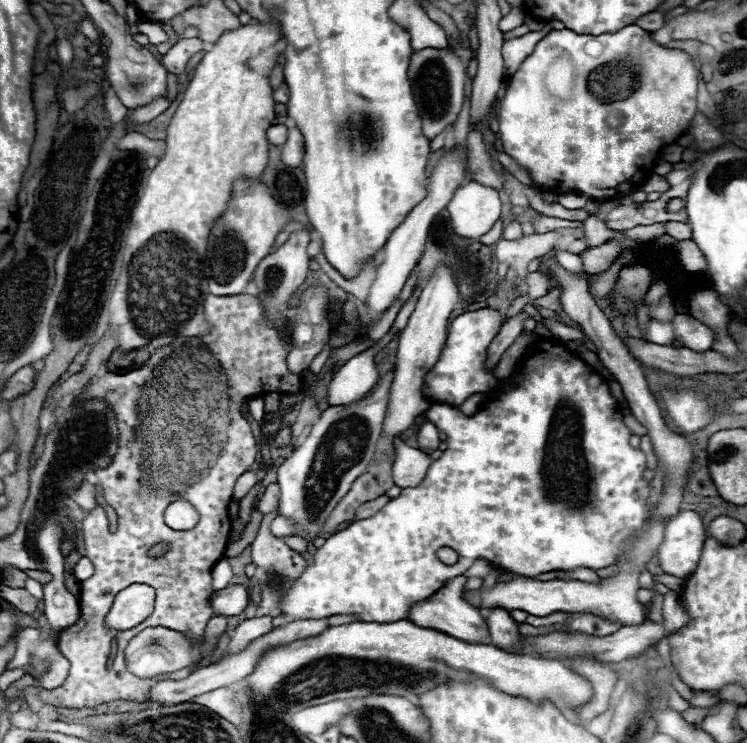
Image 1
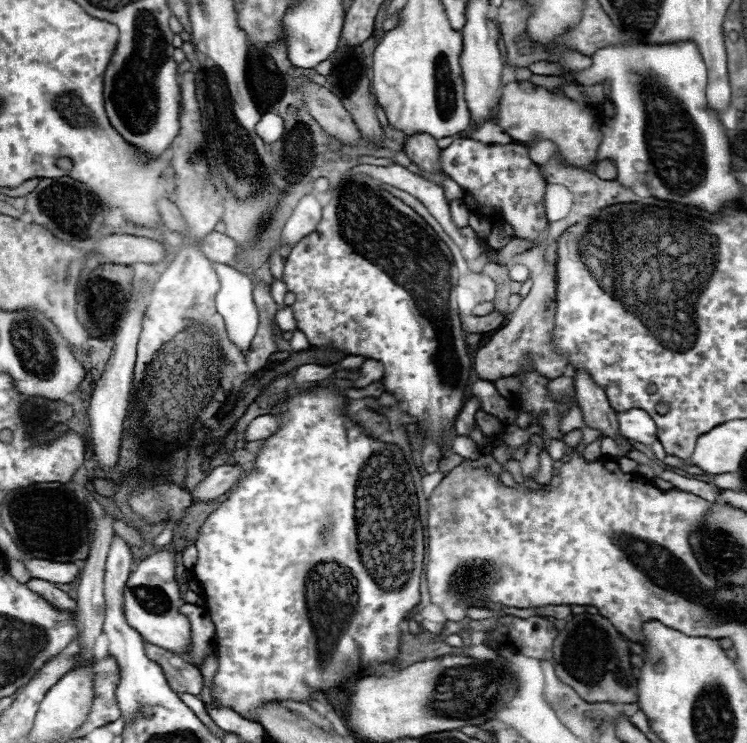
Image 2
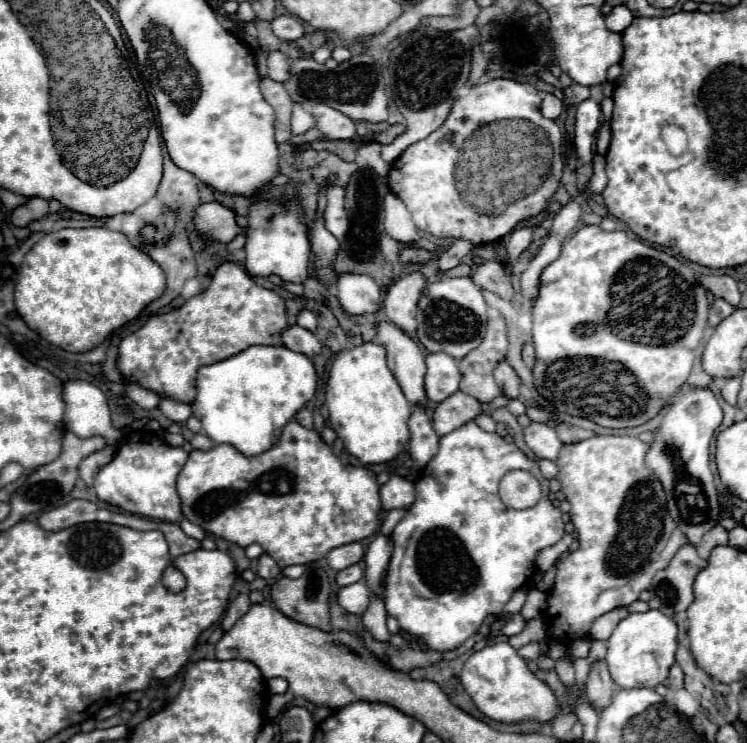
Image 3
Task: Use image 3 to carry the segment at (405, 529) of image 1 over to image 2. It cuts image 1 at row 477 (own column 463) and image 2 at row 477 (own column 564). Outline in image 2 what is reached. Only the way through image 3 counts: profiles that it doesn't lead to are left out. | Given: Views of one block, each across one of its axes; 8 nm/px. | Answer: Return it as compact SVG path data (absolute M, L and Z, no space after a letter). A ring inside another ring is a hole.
M528 446L528 456L522 460L522 474L534 478L536 470L538 470L538 454L540 448L538 446Z

